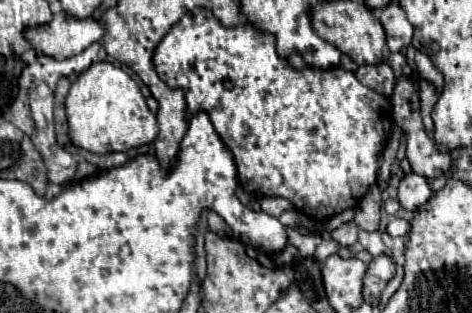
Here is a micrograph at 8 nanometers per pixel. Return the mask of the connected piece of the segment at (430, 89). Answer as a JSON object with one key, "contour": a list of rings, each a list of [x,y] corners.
{"contour":[[[421,80],[419,82],[419,92],[421,92],[421,116],[423,116],[423,126],[427,130],[427,134],[431,136],[433,134],[433,120],[431,120],[431,110],[437,102],[437,90],[431,82],[425,82]]]}

